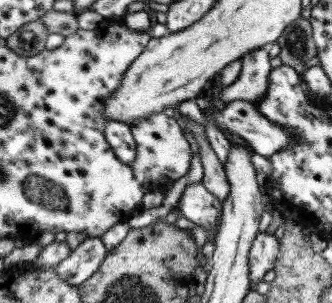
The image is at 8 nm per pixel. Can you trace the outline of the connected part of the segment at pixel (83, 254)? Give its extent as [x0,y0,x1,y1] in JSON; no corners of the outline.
[54,237,107,287]

